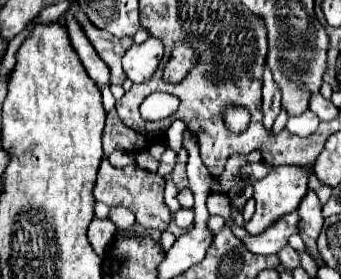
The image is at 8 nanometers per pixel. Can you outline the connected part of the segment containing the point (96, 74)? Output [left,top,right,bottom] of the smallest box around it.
[66,19,110,89]

